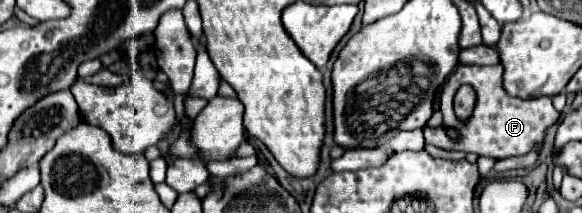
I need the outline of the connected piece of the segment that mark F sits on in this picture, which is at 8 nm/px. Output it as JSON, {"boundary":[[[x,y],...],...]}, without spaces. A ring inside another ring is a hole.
{"boundary":[[[502,64],[458,66],[456,72],[450,76],[450,80],[446,80],[446,84],[440,90],[440,110],[444,114],[442,126],[436,126],[436,128],[426,126],[424,128],[426,142],[434,144],[438,148],[446,148],[446,150],[464,150],[464,152],[476,152],[478,156],[492,156],[496,160],[540,150],[544,144],[546,130],[560,118],[560,114],[556,112],[556,108],[552,106],[552,98],[548,98],[548,96],[522,100],[522,98],[514,98],[514,96],[506,94],[506,90],[502,86],[502,74],[504,74]],[[462,84],[474,86],[474,90],[478,94],[474,114],[466,124],[458,122],[458,118],[454,114],[454,106],[452,106],[454,94]],[[448,128],[454,128],[458,132],[458,138],[450,138]]]}

